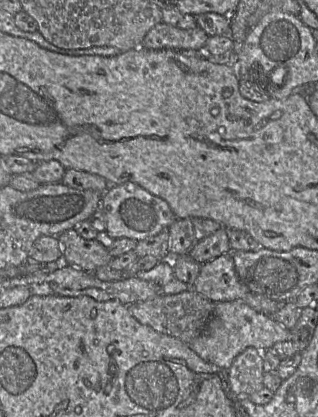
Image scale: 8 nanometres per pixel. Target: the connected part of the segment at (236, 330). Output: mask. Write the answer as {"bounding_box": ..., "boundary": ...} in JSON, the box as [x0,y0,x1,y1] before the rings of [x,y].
{"bounding_box":[189,300,290,370],"boundary":[[[241,300],[216,302],[214,311],[203,332],[189,344],[203,360],[227,370],[238,354],[249,347],[261,351],[271,349],[281,341],[288,341],[290,330],[268,316],[256,311]]]}

